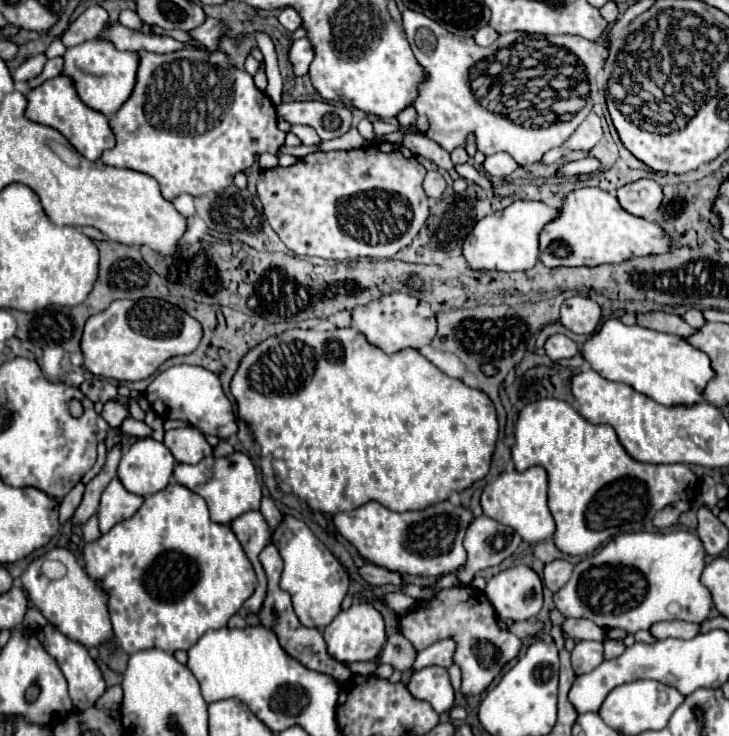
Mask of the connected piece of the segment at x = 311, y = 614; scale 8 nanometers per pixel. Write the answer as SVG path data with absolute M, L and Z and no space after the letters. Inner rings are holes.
M283 515L279 527L273 531L273 545L277 547L285 563L281 575L281 589L291 595L293 609L299 621L305 627L325 629L341 611L341 601L347 595L349 587L349 575L333 557L333 553L311 533L311 529L291 515Z

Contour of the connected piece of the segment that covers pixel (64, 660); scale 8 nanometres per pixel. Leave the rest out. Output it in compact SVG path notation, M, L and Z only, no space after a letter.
M51 625L43 627L39 639L43 641L45 649L53 657L57 657L59 667L63 669L69 683L69 695L73 699L73 707L77 711L93 707L95 701L105 693L105 681L95 661L89 657L87 649L75 641L69 641Z

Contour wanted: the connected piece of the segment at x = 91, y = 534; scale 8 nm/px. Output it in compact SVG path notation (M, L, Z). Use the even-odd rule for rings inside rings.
M93 515L85 525L83 525L83 541L91 543L93 539L99 539L101 537L101 531L99 531L99 525L97 525L97 515Z

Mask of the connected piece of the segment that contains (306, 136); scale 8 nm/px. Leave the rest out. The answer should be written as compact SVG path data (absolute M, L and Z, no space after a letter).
M293 125L291 133L295 133L303 145L317 145L321 143L321 139L317 139L317 133L313 131L313 127L305 127L305 125Z

